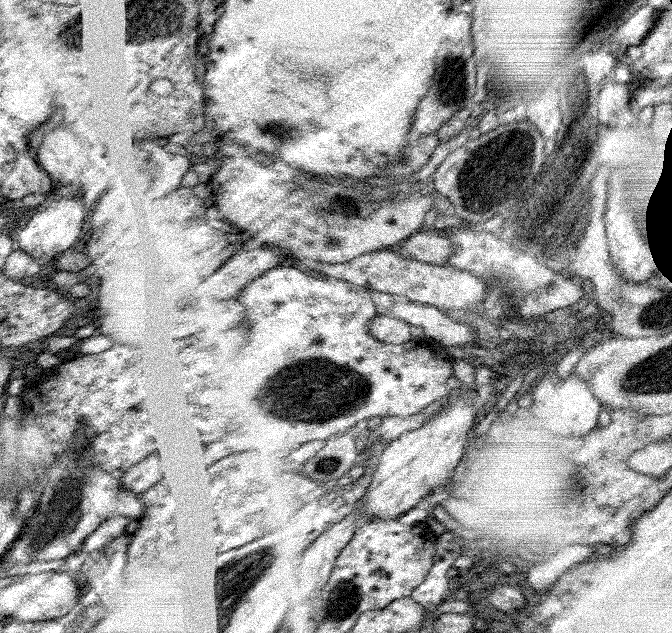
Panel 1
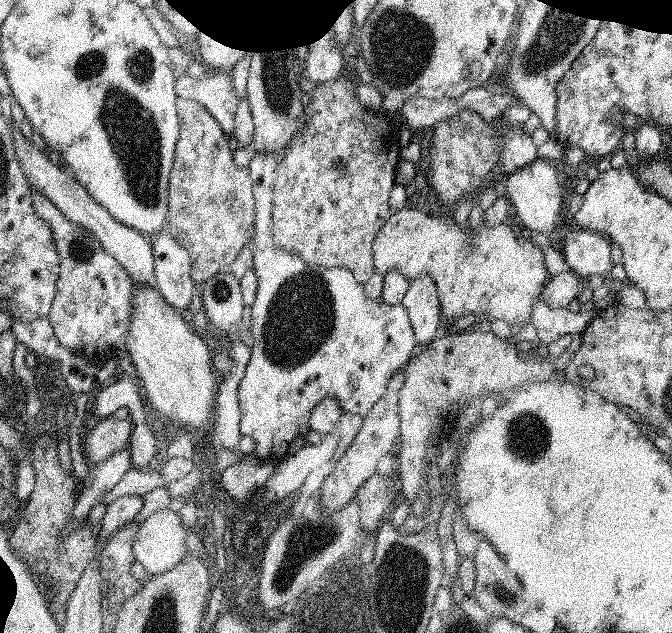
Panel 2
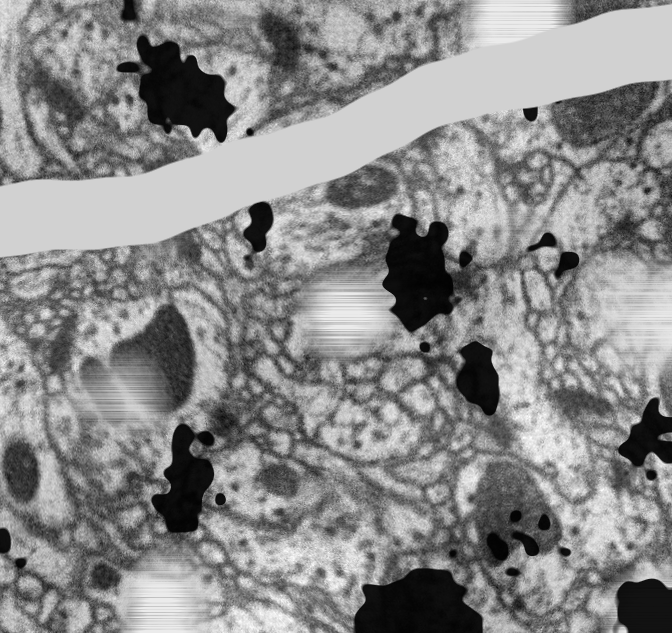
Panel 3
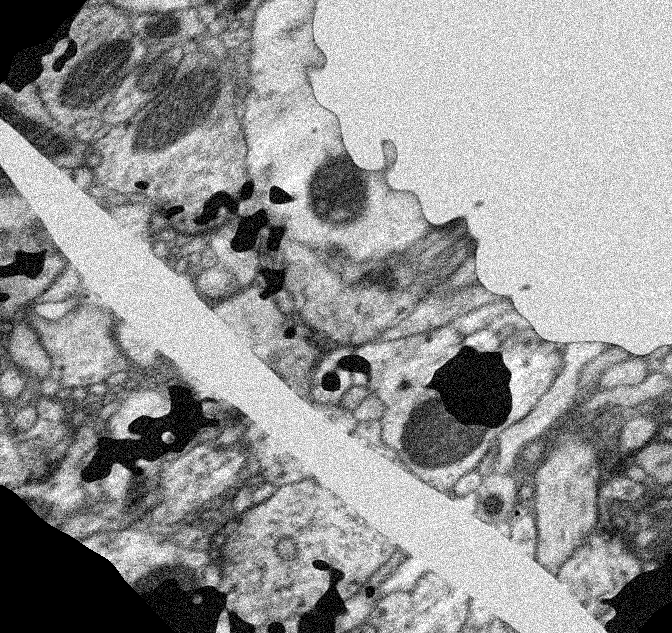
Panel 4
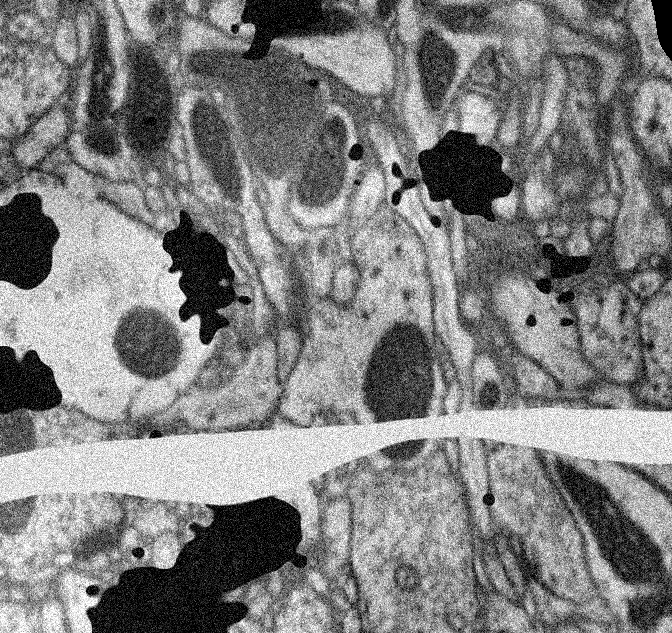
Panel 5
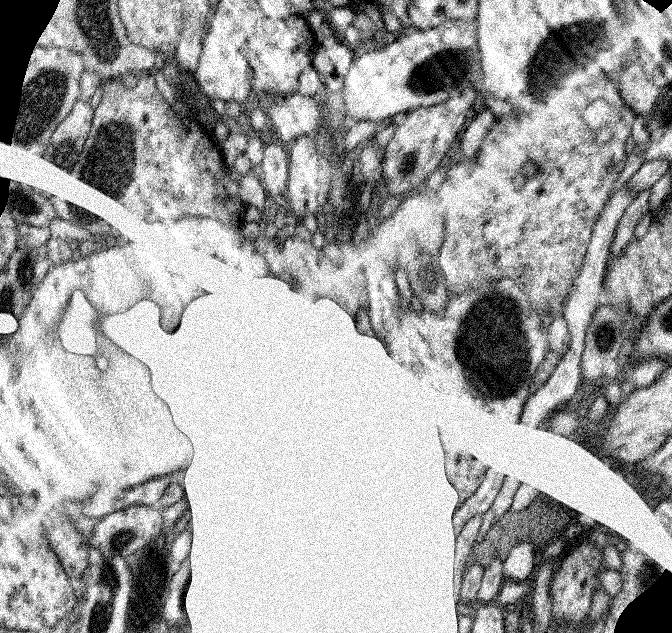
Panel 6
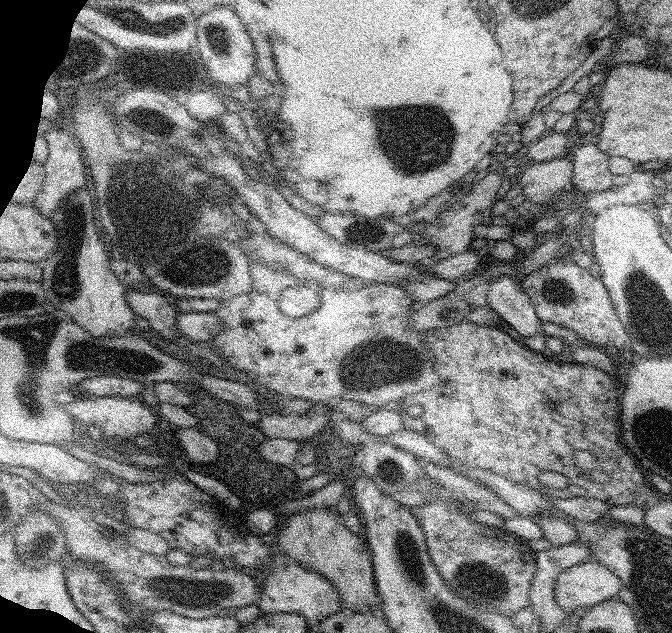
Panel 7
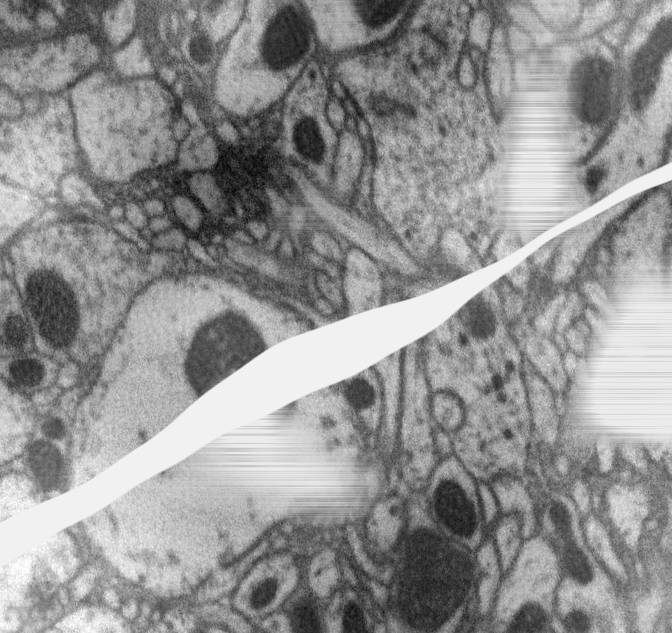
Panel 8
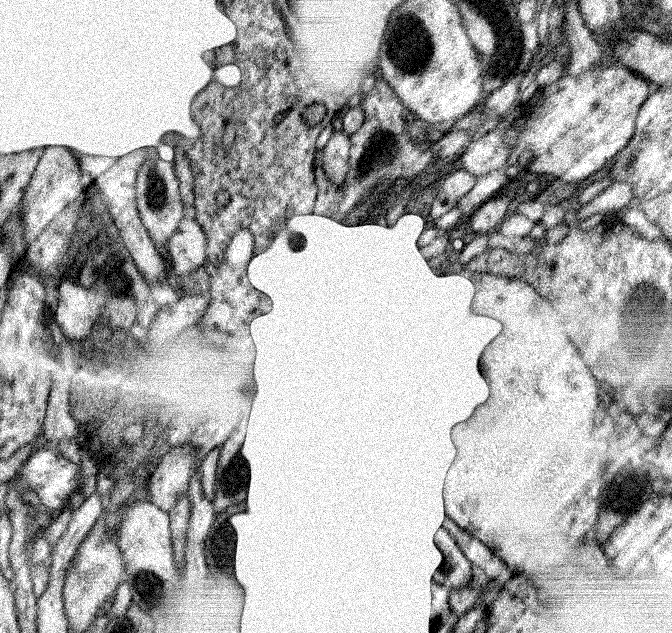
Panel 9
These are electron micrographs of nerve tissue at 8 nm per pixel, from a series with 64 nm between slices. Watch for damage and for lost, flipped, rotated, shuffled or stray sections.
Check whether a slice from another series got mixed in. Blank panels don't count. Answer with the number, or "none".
3

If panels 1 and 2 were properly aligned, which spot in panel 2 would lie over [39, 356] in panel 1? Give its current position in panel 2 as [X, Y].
[412, 151]

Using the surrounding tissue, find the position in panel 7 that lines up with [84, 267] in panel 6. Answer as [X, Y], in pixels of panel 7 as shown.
[469, 12]

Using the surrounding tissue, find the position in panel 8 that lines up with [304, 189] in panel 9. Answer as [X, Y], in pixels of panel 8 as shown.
[386, 184]

